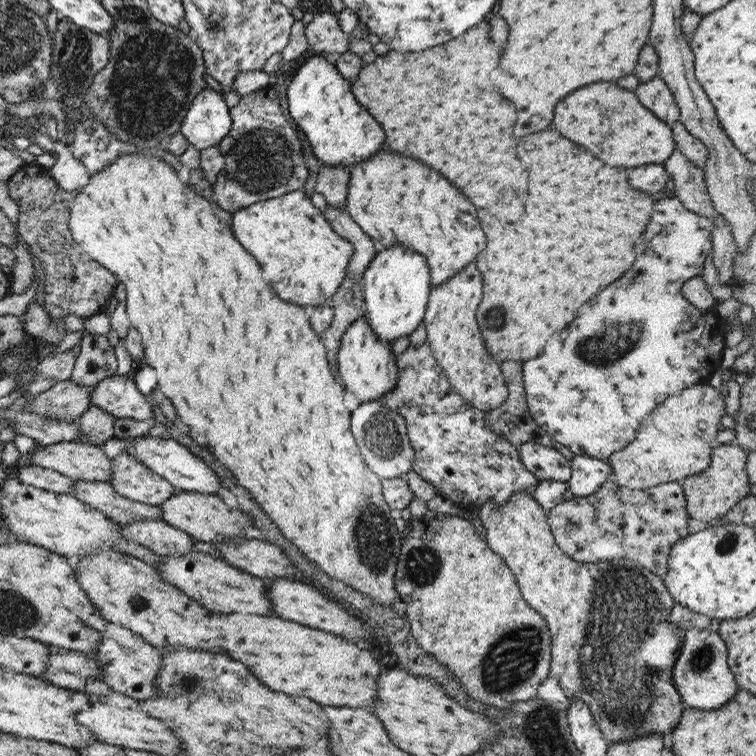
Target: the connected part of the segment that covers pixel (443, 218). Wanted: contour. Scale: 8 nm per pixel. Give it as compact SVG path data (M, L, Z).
M379 150L373 158L365 162L357 162L348 168L349 182L347 184L346 212L353 222L373 240L379 242L383 248L391 246L405 246L425 258L425 264L429 268L430 288L443 284L451 276L457 274L469 262L475 260L475 256L485 248L485 236L475 220L475 208L451 186L447 180L443 180L437 172L431 168L403 158L395 154L385 154Z

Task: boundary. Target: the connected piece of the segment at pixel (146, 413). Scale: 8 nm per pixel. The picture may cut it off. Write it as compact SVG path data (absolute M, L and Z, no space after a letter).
M113 374L107 378L101 379L97 384L94 384L89 391L89 406L95 406L95 408L101 408L105 410L107 414L111 414L116 418L132 418L135 420L147 420L152 417L153 403L149 400L149 397L143 396L130 376Z

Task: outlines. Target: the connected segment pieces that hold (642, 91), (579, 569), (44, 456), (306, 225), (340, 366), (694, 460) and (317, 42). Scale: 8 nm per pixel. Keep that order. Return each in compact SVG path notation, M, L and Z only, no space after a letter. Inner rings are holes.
M655 76L645 84L639 84L635 88L635 96L643 108L647 108L667 125L678 120L679 108L661 78Z
M525 490L513 492L501 507L495 507L493 503L488 501L477 508L474 513L479 517L485 530L486 545L497 556L501 556L501 560L511 570L516 586L519 588L521 598L529 604L529 608L533 608L545 620L545 626L547 626L547 630L549 630L551 636L549 675L557 680L557 684L567 699L577 698L577 700L581 700L581 702L587 704L587 708L589 708L589 712L591 712L591 716L595 720L594 722L597 724L599 732L605 738L606 743L611 745L619 742L619 740L635 740L635 738L639 738L639 736L645 734L665 734L665 732L671 732L671 730L675 729L678 720L681 718L682 709L681 703L679 703L680 696L673 686L671 672L684 637L684 629L667 621L667 615L671 612L675 602L663 585L661 578L649 572L647 568L643 568L641 564L635 564L633 560L627 558L610 558L605 561L587 563L571 560L565 552L561 552L561 549L557 548L557 544L553 540L549 524L547 524L547 511L541 509L534 502L531 494L525 494Z
M83 440L40 446L31 454L31 465L53 470L73 481L105 482L110 478L110 460L106 458L101 448L90 446Z
M302 189L250 204L235 211L231 232L237 242L257 260L261 276L277 296L299 306L317 306L337 290L346 278L346 266L353 253L349 241L333 234L319 210L311 206Z
M365 316L349 324L337 349L337 374L344 390L348 390L358 402L371 402L393 388L397 380L395 356L387 342L381 342L369 326Z
M695 384L668 396L662 403L659 403L637 427L632 440L609 457L607 464L612 469L611 479L619 486L628 489L644 489L657 484L682 482L694 473L701 473L706 470L710 461L710 452L715 447L716 432L722 428L721 416L724 403L719 389L709 384Z
M317 13L304 28L308 50L312 54L341 54L349 47L349 35L344 34L337 25L337 19L330 13Z

